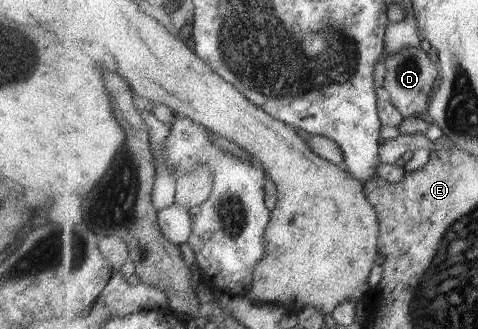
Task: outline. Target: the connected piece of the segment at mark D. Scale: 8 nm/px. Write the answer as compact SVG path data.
M406 47L399 53L390 55L385 62L387 71L384 75L384 88L391 96L391 101L402 113L402 119L418 116L426 112L431 103L430 92L434 91L440 78L438 64L430 60L430 56L420 47Z

